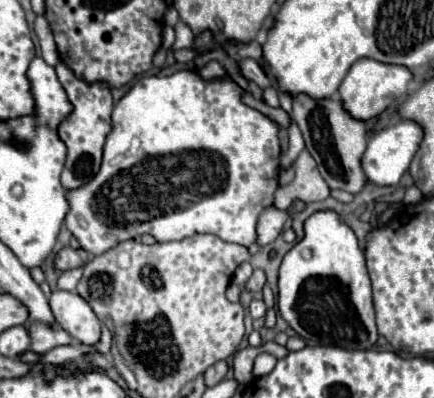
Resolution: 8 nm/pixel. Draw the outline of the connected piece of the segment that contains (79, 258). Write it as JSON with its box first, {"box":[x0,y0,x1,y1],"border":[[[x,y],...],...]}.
{"box":[55,248,87,272],"border":[[[63,248],[57,252],[55,256],[55,268],[65,272],[65,270],[71,270],[71,268],[77,268],[77,266],[83,266],[87,262],[87,252],[85,250],[73,250],[73,248]]]}

